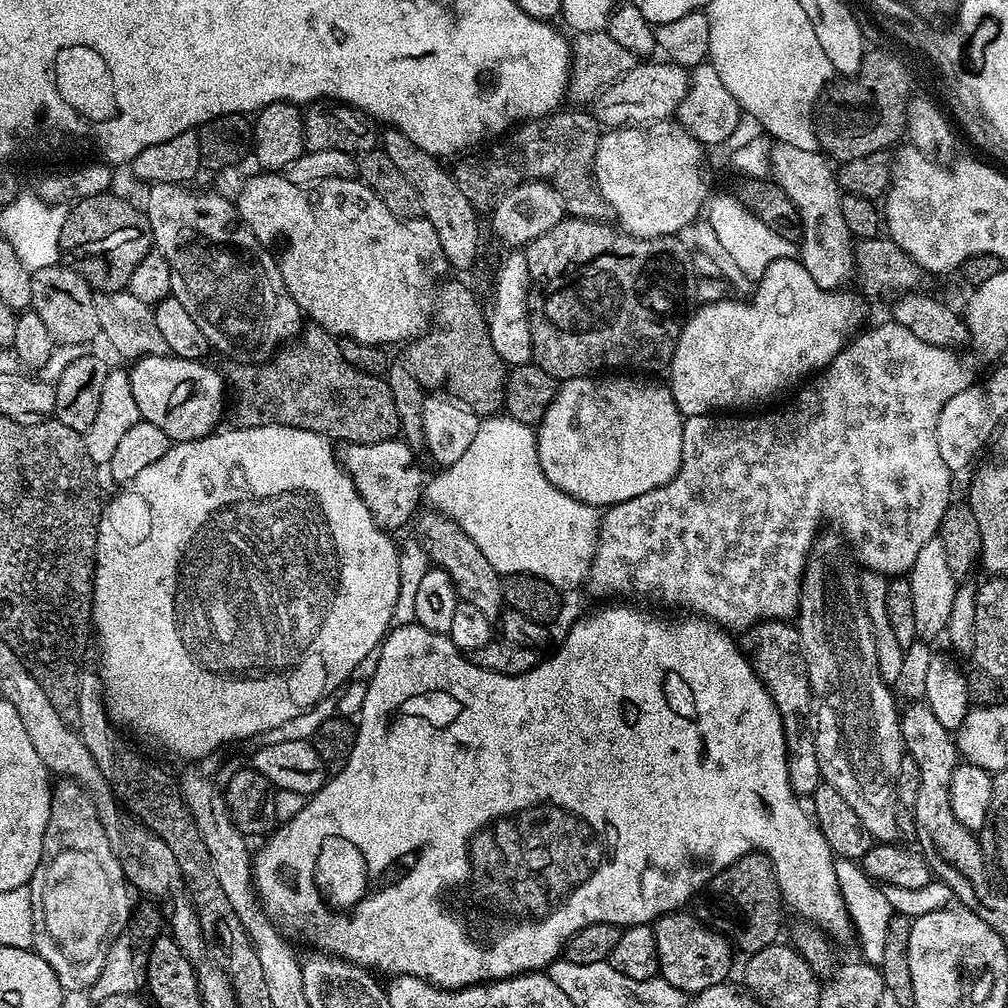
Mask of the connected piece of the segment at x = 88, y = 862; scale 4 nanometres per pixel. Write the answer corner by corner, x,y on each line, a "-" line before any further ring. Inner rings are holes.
67,778
52,787
42,855
27,889
35,918
33,951
50,964
67,993
88,991
102,972
110,946
135,911
138,898
96,816
96,801

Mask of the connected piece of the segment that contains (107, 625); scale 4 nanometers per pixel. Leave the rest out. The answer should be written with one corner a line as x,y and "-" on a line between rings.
281,424
258,426
257,428
232,426
229,432
224,431
217,430
210,436
203,436
190,442
173,443
166,450
166,454
162,454
162,458
158,458
158,462
150,462
150,466
146,466
146,470
141,470
135,478
119,489
120,493
109,504
103,505
100,522
96,526
96,574
92,578
92,624
94,625
94,640
100,643
98,677
99,683
102,685
104,709
108,712
108,719
113,724
129,733
137,732
138,735
145,736
146,739
153,740
156,744
161,744
166,751
173,752
174,755
181,756
184,760
200,760
203,756
210,755
215,748
222,747
223,744
232,744
235,740
248,740
251,736
258,735
259,732
272,732
275,728
280,728
283,724
298,719
303,712
310,711
323,696
330,695
335,688
343,689
353,679
352,671
358,666
358,662
365,658
374,647
383,644
385,636
393,627
392,615
398,600
397,541
392,541
388,537
391,535
385,529
377,526
376,519
370,514
370,510
366,510
366,502
362,502
354,482
345,472
337,453
335,451
332,453
333,445
325,437
310,430
291,428

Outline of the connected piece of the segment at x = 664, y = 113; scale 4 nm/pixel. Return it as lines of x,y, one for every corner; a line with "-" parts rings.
652,62
637,63
636,68
630,70
630,74
618,78
618,82
614,82
595,97
594,115
605,129
643,126
653,124
656,120
669,119
682,102
682,98
686,98
689,69
671,62
648,63

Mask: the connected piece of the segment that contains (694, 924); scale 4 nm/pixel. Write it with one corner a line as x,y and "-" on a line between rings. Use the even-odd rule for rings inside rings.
688,910
665,912
652,924
654,942
658,946
659,979
670,982
680,992
695,994
729,979
733,945
729,937
704,924
699,924

